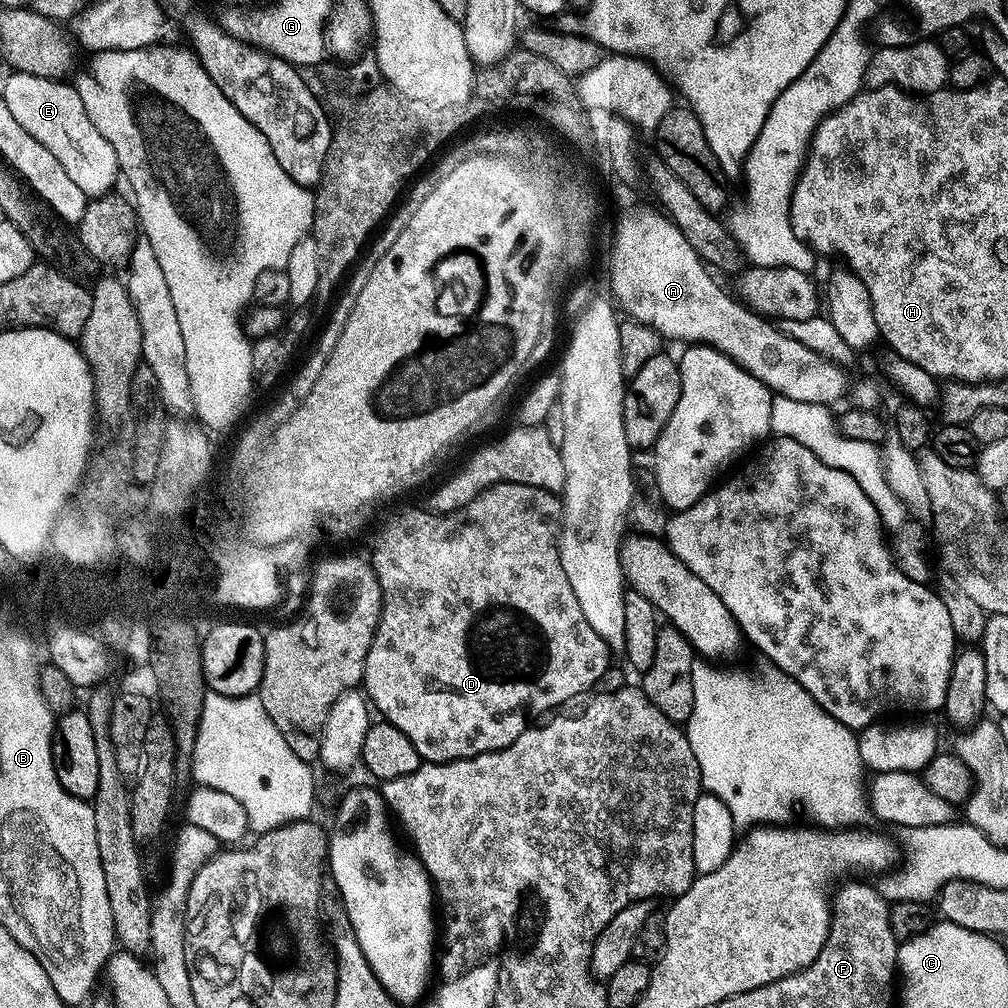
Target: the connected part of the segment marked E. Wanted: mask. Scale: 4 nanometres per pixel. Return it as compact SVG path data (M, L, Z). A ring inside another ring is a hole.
M13 71L12 76L4 80L2 98L6 106L10 106L10 114L18 118L18 122L30 135L38 138L58 162L62 162L62 170L70 174L78 187L88 198L103 196L108 188L118 180L118 165L114 146L98 134L94 122L90 122L90 114L86 114L84 97L77 92L71 83L59 80L38 78L34 74Z

